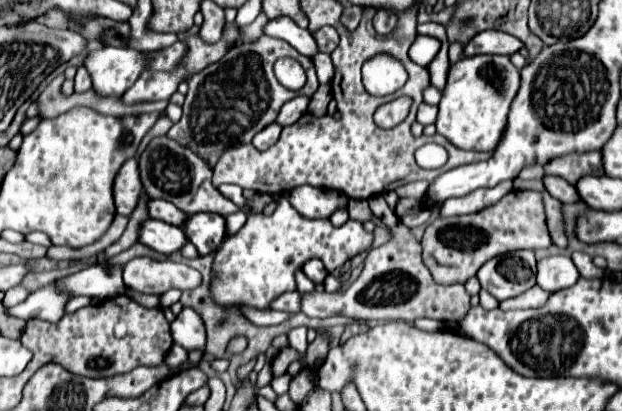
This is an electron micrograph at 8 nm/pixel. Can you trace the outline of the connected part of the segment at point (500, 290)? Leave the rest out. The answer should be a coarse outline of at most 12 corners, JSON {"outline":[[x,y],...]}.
{"outline":[[518,250],[488,260],[476,274],[498,302],[536,284],[536,258]]}

